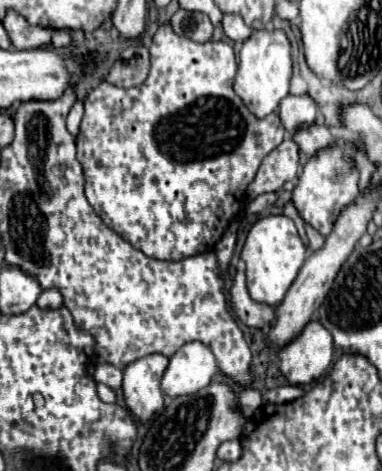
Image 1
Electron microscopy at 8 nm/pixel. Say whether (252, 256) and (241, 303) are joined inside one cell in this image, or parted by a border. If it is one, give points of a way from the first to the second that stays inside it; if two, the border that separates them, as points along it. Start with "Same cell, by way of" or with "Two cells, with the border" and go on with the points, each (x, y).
Two cells, with the border (243, 269), (247, 277), (247, 288), (252, 299), (263, 304), (277, 306)

